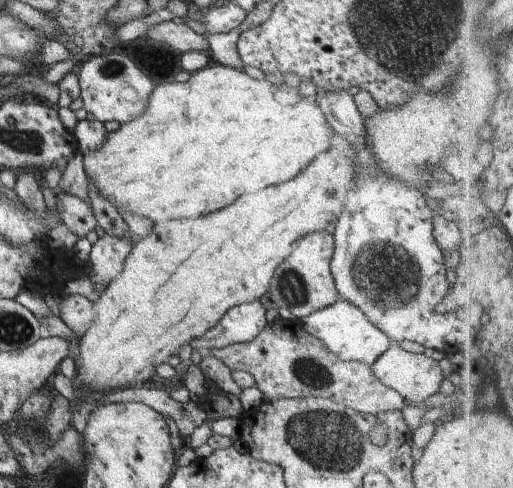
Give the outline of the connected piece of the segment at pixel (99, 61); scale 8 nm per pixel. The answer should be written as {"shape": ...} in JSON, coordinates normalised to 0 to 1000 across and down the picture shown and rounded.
{"shape":[[[209,107],[168,117],[152,154],[158,205],[170,230],[193,250],[255,250],[283,230],[287,205],[304,178],[246,111]]]}

